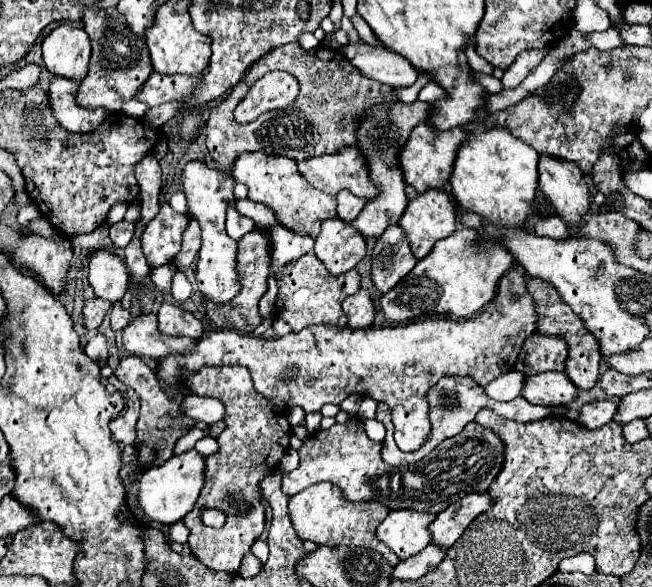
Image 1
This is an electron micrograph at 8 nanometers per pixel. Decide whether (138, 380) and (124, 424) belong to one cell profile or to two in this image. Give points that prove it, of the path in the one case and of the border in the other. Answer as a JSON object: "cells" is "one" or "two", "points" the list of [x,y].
{"cells":"two","points":[[114,374],[126,387],[132,388],[140,396],[141,411],[140,417],[136,425],[137,437],[134,443],[134,447]]}

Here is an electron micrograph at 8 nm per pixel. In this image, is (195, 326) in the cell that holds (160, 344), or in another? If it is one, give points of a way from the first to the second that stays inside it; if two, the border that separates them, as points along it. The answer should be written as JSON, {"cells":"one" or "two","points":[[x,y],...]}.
{"cells":"two","points":[[156,312],[158,315],[159,330],[164,335],[174,337],[189,337],[190,339],[197,340]]}

